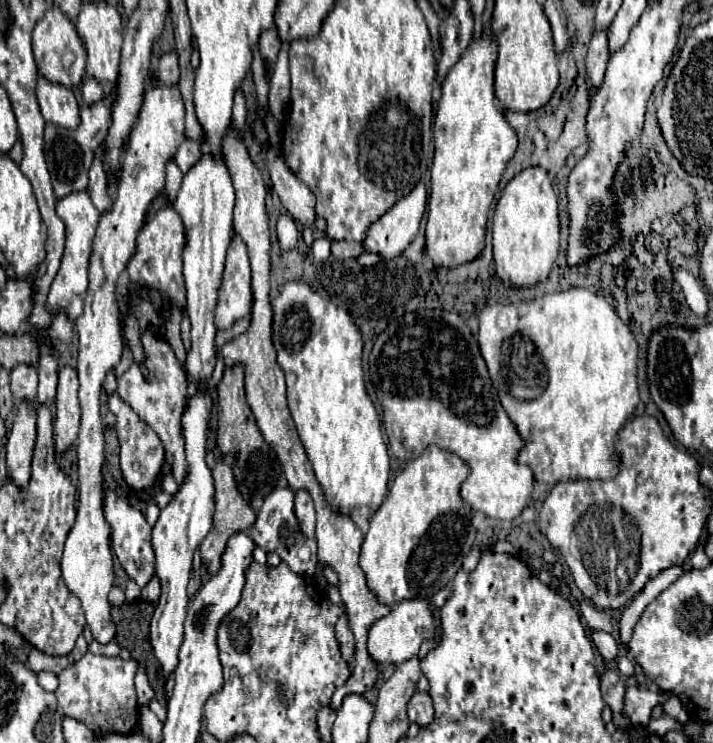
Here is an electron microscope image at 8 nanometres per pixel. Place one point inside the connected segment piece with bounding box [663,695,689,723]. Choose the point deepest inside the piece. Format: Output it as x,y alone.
672,707

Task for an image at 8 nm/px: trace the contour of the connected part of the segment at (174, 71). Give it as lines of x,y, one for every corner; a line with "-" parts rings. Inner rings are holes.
175,51
161,55
157,63
157,79
161,79
163,85
175,85
179,81
179,57

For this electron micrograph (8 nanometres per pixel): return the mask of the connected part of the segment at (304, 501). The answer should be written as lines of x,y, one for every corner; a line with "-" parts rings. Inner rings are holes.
307,491
295,493
295,515
305,537
315,537
315,505

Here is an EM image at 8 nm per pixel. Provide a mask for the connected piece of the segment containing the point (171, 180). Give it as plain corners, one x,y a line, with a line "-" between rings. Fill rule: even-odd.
171,161
167,165
167,185
165,185
165,195
171,203
175,203
177,199
177,193
179,193
179,187
181,187
181,179
183,179
183,173
179,171
179,167

